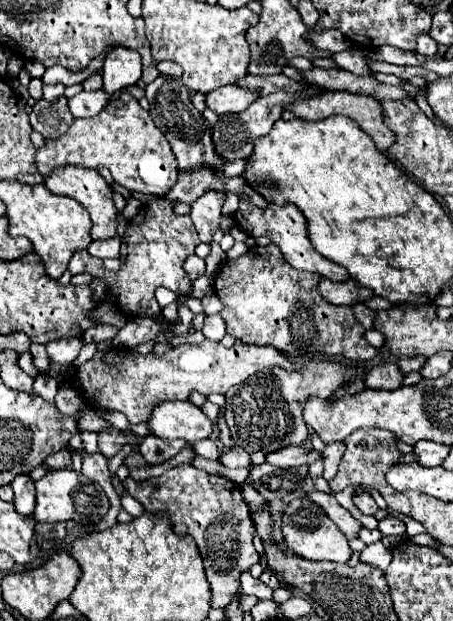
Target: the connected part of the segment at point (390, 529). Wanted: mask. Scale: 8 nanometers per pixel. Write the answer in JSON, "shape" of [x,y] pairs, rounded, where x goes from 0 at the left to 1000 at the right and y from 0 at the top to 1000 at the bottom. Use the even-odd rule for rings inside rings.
{"shape":[[[850,833],[850,836],[841,836],[832,852],[845,858],[845,865],[894,862],[894,842],[881,833]]]}

